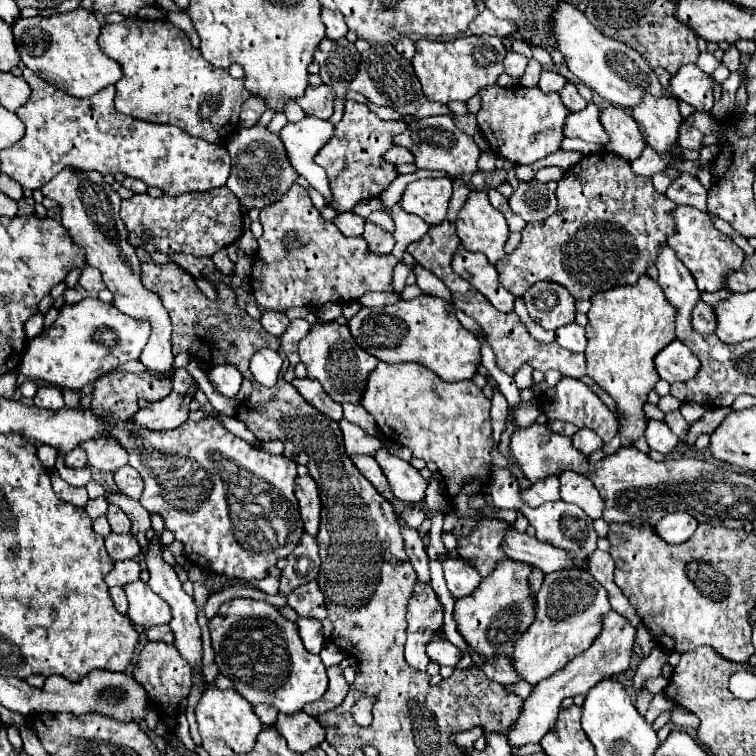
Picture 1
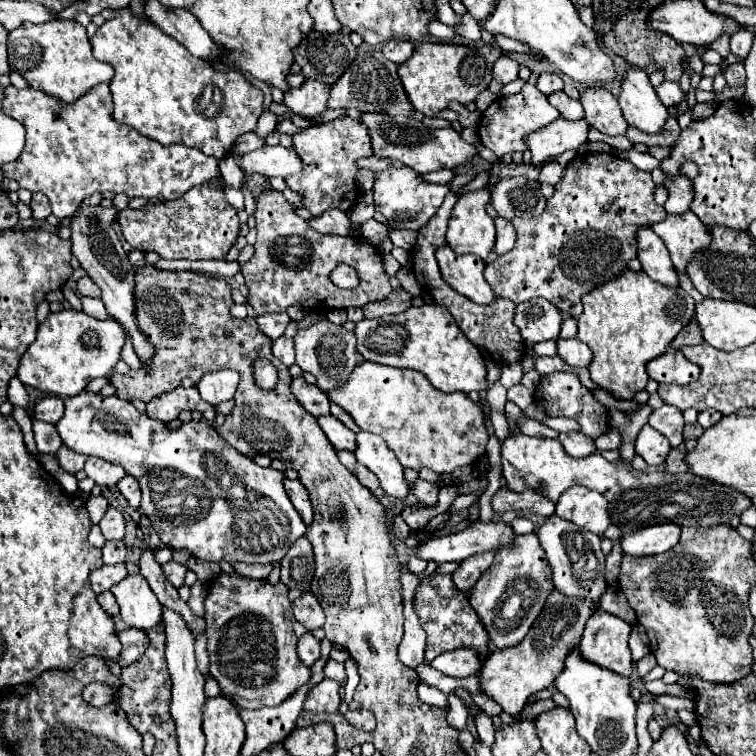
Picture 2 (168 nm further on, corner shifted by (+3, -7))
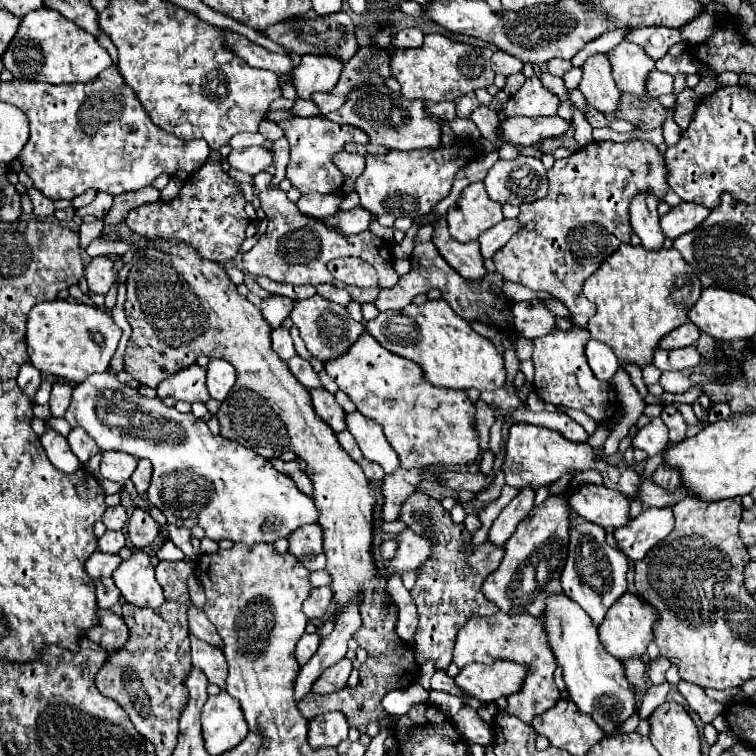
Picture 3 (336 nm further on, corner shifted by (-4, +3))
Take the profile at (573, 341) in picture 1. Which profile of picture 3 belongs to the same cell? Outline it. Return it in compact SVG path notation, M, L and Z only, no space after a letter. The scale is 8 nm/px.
M589 340L587 348L585 348L585 354L587 354L589 366L591 366L595 378L599 378L599 380L609 382L613 378L613 374L619 370L617 356L613 354L613 350L609 346L605 346L601 342Z

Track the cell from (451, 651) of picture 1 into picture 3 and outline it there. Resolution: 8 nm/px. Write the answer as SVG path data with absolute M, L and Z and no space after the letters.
M501 610L493 616L469 618L459 628L455 650L453 650L453 662L461 668L471 662L493 664L497 660L511 660L511 662L527 666L527 676L525 676L519 692L507 696L509 714L531 724L535 716L543 714L545 710L555 706L555 702L559 702L561 694L553 682L553 672L557 668L557 662L555 662L555 656L547 642L541 618L535 618L527 612L525 614L505 614Z

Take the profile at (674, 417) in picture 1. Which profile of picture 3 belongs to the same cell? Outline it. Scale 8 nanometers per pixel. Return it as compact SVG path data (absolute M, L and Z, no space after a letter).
M667 406L667 408L663 410L661 420L663 420L665 426L669 428L669 442L671 442L671 444L677 444L677 442L685 440L687 424L685 424L683 416L681 416L673 406Z

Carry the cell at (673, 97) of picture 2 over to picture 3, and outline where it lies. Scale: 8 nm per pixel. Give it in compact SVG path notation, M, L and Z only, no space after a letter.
M653 70L645 80L645 90L647 90L647 94L651 94L651 98L659 98L661 94L671 94L673 92L673 76Z

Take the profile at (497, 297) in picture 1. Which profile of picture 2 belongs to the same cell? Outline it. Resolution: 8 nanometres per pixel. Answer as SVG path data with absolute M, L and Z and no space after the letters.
M444 246L440 252L436 252L436 260L440 264L442 278L450 288L476 304L492 304L496 300L496 294L484 280L486 264L478 256L456 254L450 246Z

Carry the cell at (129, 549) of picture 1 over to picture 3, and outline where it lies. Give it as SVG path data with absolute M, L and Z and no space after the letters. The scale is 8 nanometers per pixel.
M107 530L107 532L99 538L97 550L109 552L109 554L117 554L123 546L125 546L125 536L123 536L123 532L109 532L109 530Z

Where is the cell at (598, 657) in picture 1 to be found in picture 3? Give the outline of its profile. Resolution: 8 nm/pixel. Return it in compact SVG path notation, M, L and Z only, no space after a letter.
M625 592L615 602L615 606L607 610L607 618L603 620L603 626L599 626L599 636L601 636L605 650L619 660L631 658L631 656L643 656L647 652L649 642L653 640L653 626L659 622L659 614L655 612L657 610L649 602L645 602L643 598L635 594Z

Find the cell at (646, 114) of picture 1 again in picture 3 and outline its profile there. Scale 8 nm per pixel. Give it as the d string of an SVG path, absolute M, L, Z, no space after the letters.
M623 40L613 50L607 52L611 62L611 74L619 90L627 90L637 96L645 96L645 80L647 74L655 68L655 62L647 58L645 50L629 40Z

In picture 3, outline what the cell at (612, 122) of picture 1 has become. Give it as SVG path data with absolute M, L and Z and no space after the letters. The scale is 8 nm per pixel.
M593 54L583 64L583 78L579 90L583 92L585 100L601 112L615 112L619 104L619 88L611 78L611 64L607 62L605 54Z

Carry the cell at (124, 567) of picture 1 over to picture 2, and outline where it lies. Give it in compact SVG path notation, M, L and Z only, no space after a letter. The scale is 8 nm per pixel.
M114 564L114 566L102 566L100 570L94 570L90 574L90 584L96 594L110 590L114 584L124 580L128 576L128 570L124 564Z

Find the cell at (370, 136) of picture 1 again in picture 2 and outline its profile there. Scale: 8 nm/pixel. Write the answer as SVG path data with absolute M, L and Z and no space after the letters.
M348 116L336 118L332 122L310 126L300 134L294 134L294 148L304 162L304 172L296 176L288 176L286 178L288 188L298 190L306 196L306 208L314 216L322 216L326 210L332 208L348 212L360 196L356 184L356 174L358 174L356 160L364 156L372 156L372 140L368 126Z

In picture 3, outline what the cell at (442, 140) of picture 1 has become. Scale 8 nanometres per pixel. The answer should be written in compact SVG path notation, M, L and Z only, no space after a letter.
M363 84L347 94L345 104L327 116L333 122L361 128L373 144L389 150L419 150L437 148L441 144L441 126L427 114L423 100L407 100L385 84Z

